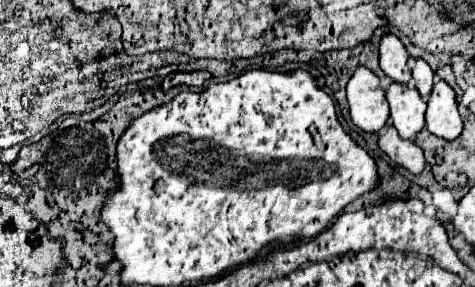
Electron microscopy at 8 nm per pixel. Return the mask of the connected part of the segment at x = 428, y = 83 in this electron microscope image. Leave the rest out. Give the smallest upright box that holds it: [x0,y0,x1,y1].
[410,58,436,100]

